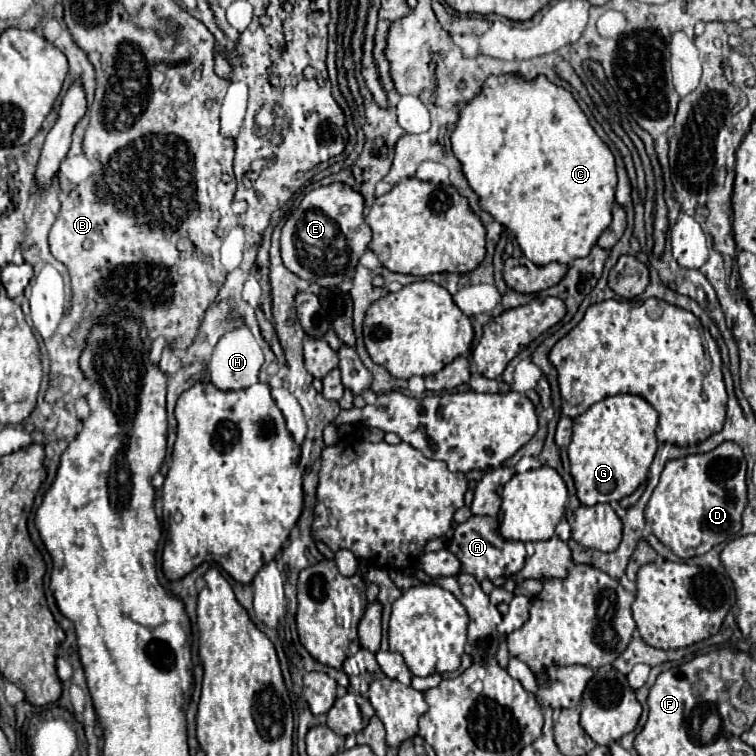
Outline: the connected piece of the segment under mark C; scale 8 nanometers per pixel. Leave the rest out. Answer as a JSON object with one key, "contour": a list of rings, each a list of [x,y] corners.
{"contour":[[[505,73],[505,75],[489,75],[481,87],[481,91],[463,105],[463,109],[459,111],[459,119],[455,123],[455,129],[451,133],[451,149],[453,155],[457,157],[457,161],[463,167],[463,175],[469,183],[469,187],[477,193],[479,197],[479,205],[495,219],[499,221],[505,229],[513,231],[523,255],[527,259],[531,259],[533,263],[539,265],[547,265],[547,263],[571,263],[579,257],[587,257],[591,247],[597,243],[599,235],[609,227],[611,223],[611,209],[615,205],[615,187],[617,187],[617,171],[615,171],[615,157],[609,149],[609,145],[595,133],[595,129],[591,127],[587,115],[581,111],[579,103],[573,99],[573,95],[563,89],[557,87],[555,83],[551,83],[545,75],[537,75],[535,79],[525,79],[519,73]]]}

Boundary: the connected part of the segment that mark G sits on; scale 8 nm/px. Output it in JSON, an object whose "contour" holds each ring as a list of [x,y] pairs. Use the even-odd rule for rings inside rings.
{"contour":[[[639,395],[605,397],[573,419],[573,439],[567,453],[581,505],[621,501],[646,481],[657,451],[655,429],[657,411]]]}

